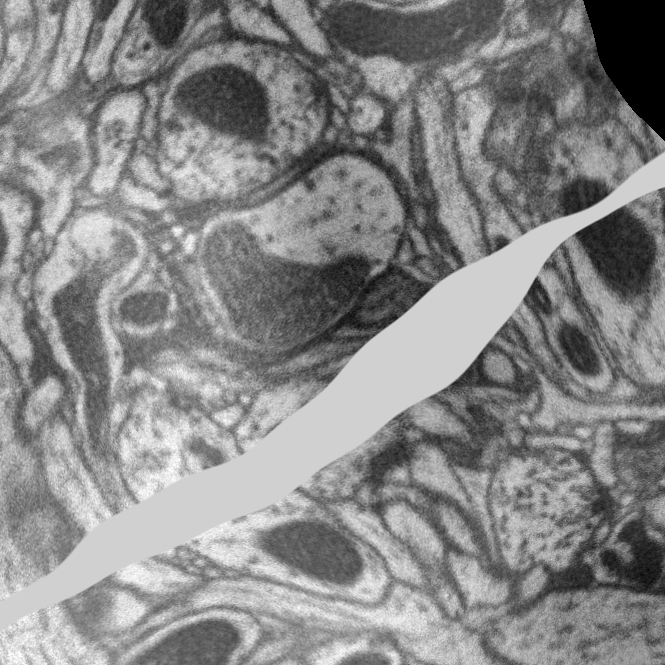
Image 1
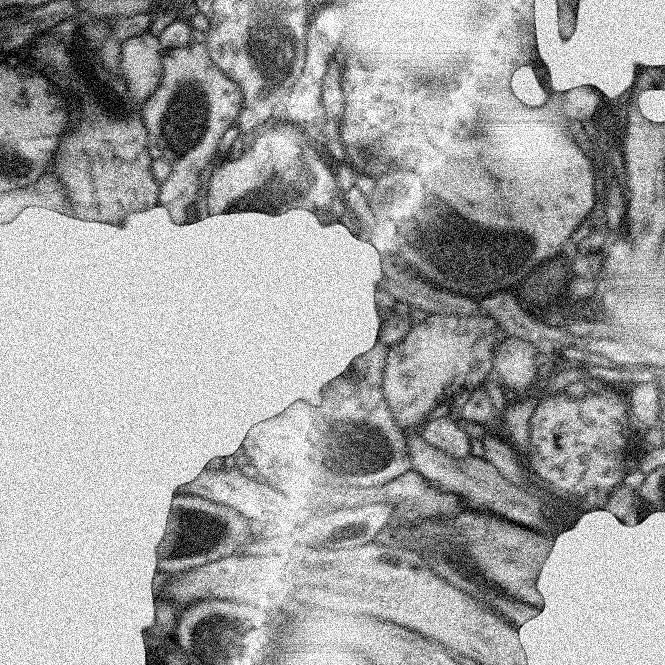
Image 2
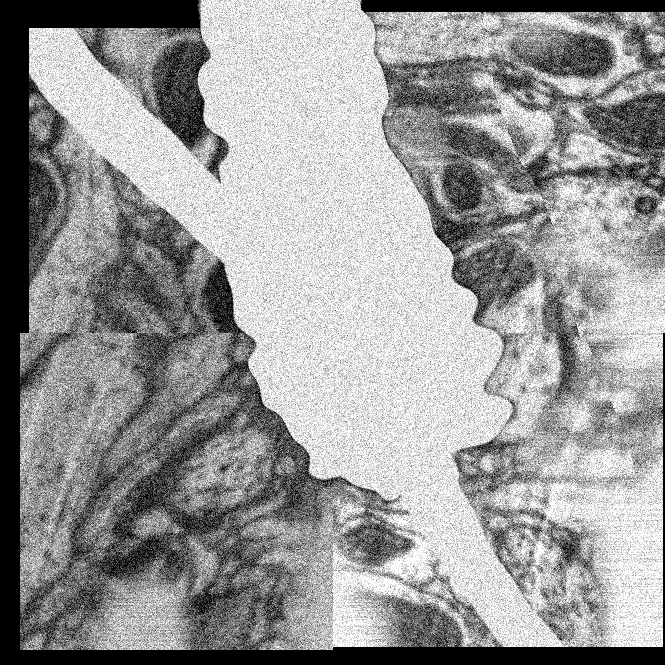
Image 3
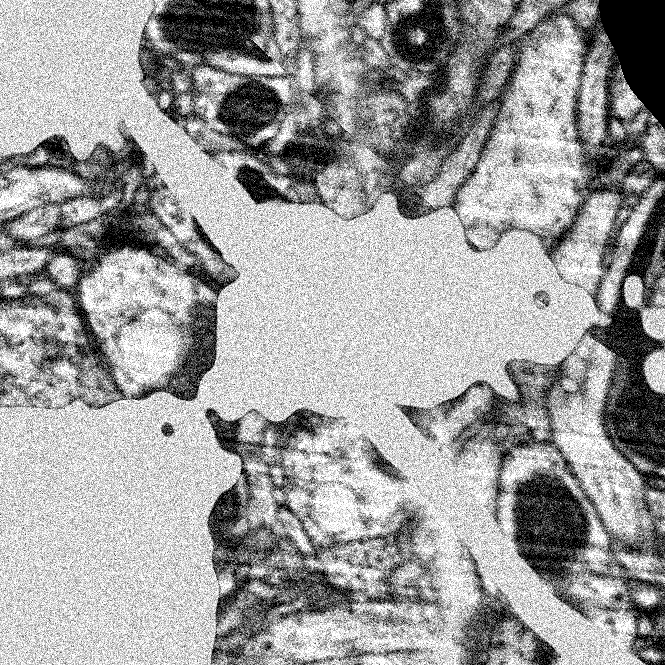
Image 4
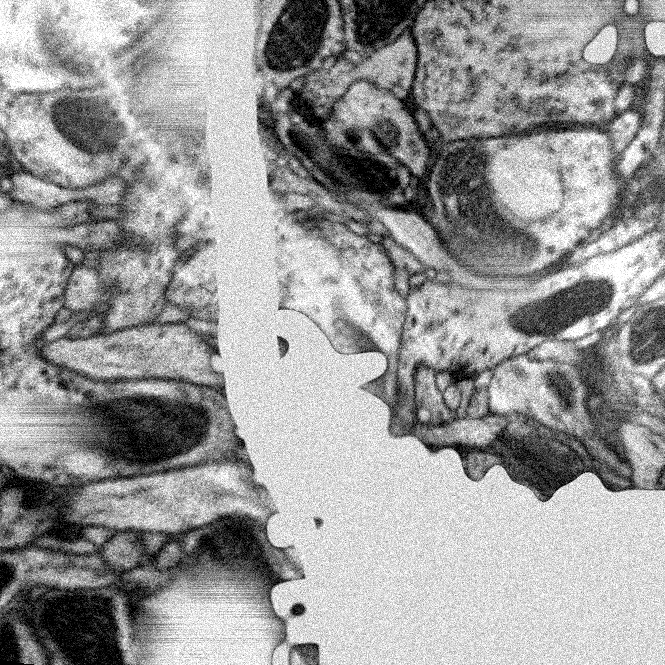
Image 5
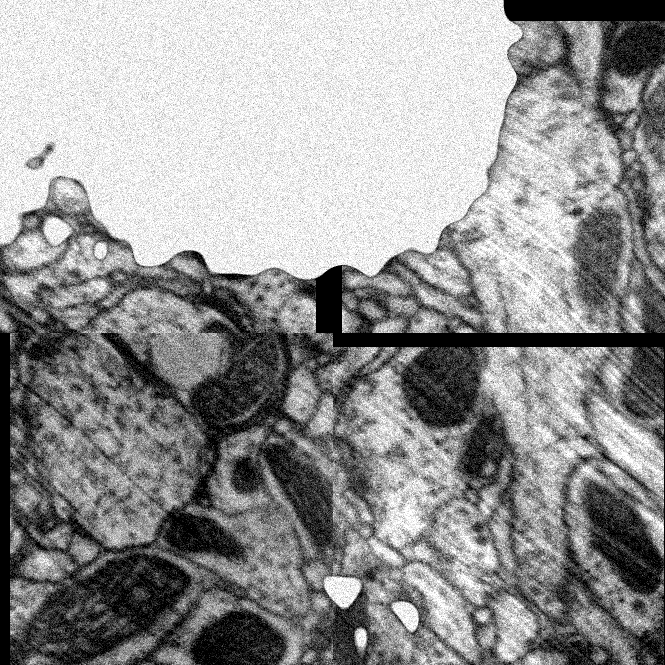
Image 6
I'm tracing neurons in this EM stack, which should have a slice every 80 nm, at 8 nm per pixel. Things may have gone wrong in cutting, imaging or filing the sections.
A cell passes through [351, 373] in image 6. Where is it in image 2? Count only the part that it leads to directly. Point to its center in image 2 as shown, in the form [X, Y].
[441, 432]

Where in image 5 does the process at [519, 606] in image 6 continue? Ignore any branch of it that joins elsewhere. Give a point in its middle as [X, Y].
[84, 289]

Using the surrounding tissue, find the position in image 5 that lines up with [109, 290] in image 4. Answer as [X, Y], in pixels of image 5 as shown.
[592, 162]

